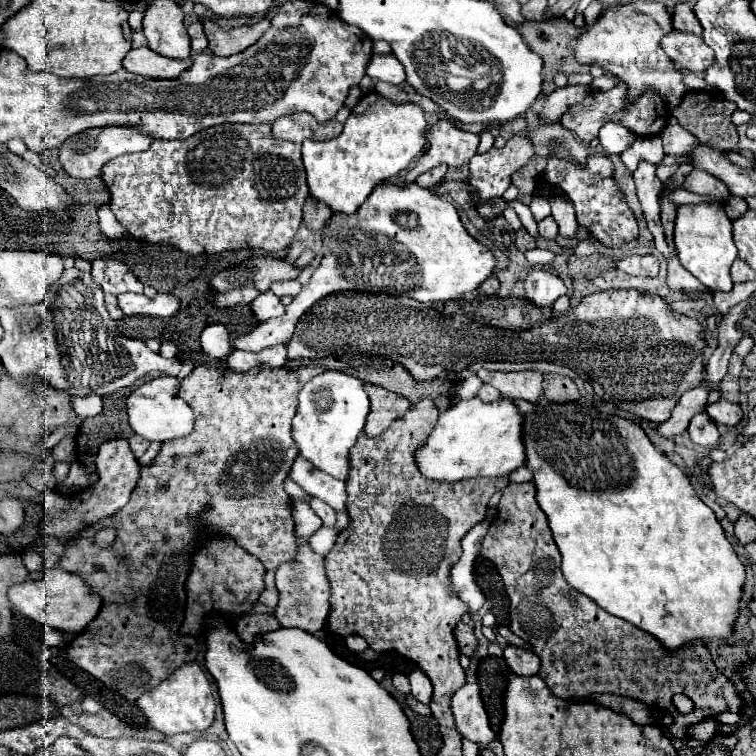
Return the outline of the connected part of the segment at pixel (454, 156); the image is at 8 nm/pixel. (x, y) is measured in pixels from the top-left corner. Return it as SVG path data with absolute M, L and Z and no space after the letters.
M440 119L438 123L426 129L426 153L416 161L416 165L406 173L404 183L412 185L418 175L426 173L436 165L454 165L460 167L468 163L476 155L476 147L480 143L478 133L462 131L450 121Z

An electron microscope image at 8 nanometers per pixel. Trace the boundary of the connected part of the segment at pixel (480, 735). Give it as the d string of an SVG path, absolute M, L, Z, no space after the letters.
M466 683L454 693L452 711L462 737L468 737L480 745L488 745L496 737L490 729L478 683Z

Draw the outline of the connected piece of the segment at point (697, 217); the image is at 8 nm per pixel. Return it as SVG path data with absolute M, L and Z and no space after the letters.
M694 203L678 205L676 225L674 225L674 243L678 249L680 265L690 271L708 291L730 291L730 267L736 259L736 245L732 241L732 221L728 219L722 203Z

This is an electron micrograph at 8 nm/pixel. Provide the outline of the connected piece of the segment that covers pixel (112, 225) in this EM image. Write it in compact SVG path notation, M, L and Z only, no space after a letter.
M100 205L100 207L98 207L98 217L100 217L102 233L104 233L104 235L108 235L110 239L112 239L112 235L114 235L114 239L116 239L116 237L120 237L120 235L130 237L130 235L128 235L128 231L126 231L118 221L116 221L114 213L110 211L110 205Z

